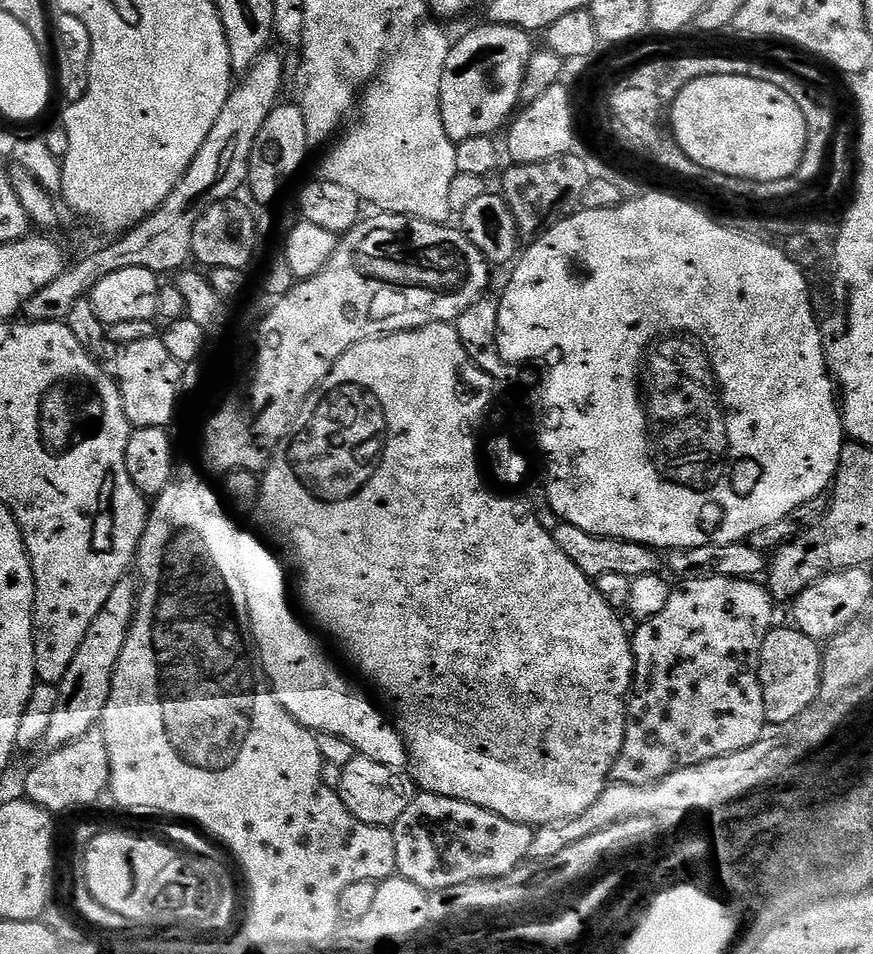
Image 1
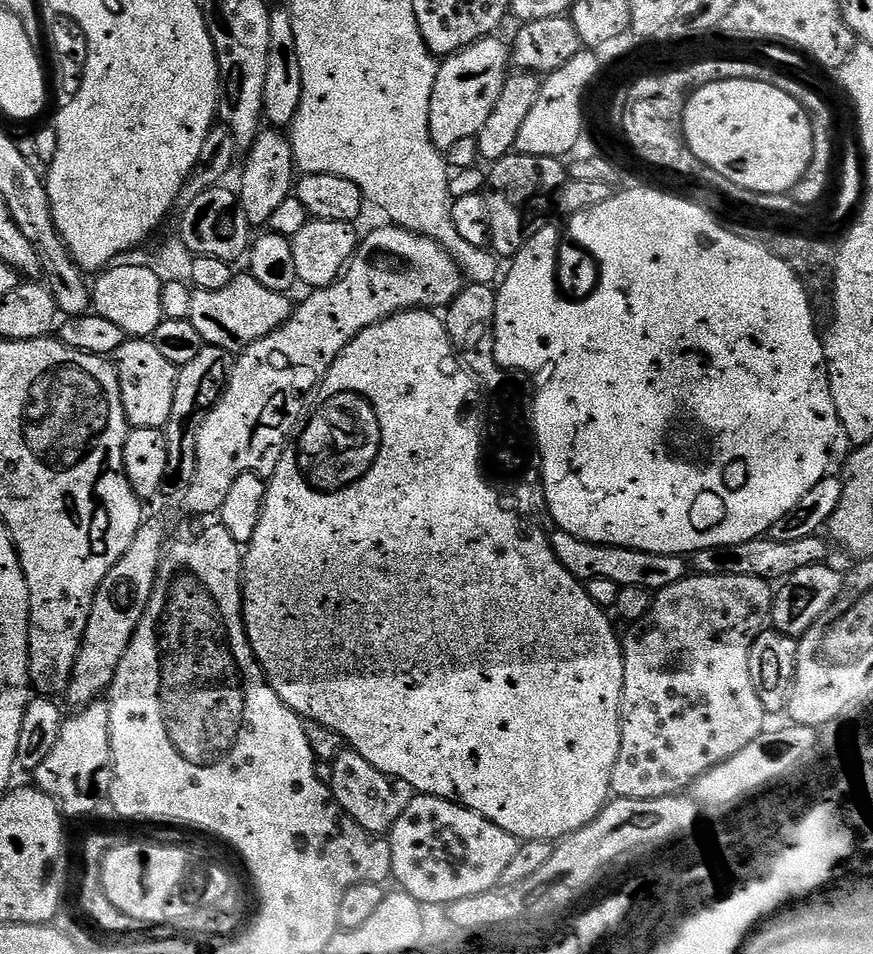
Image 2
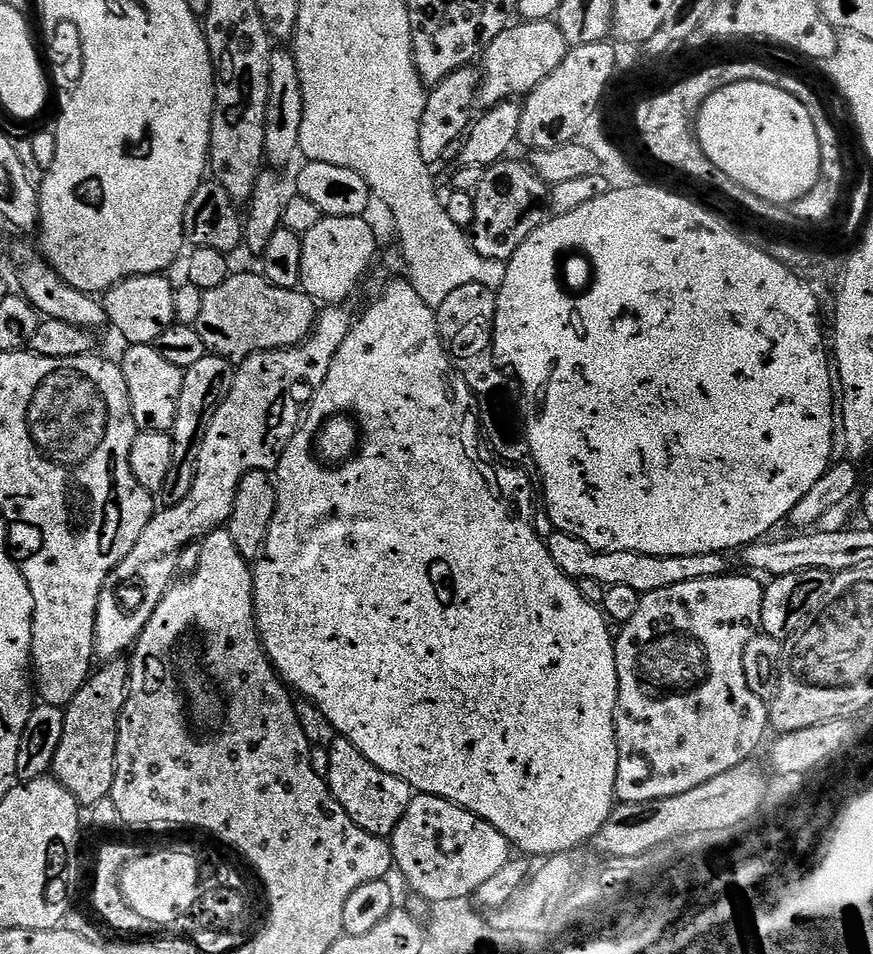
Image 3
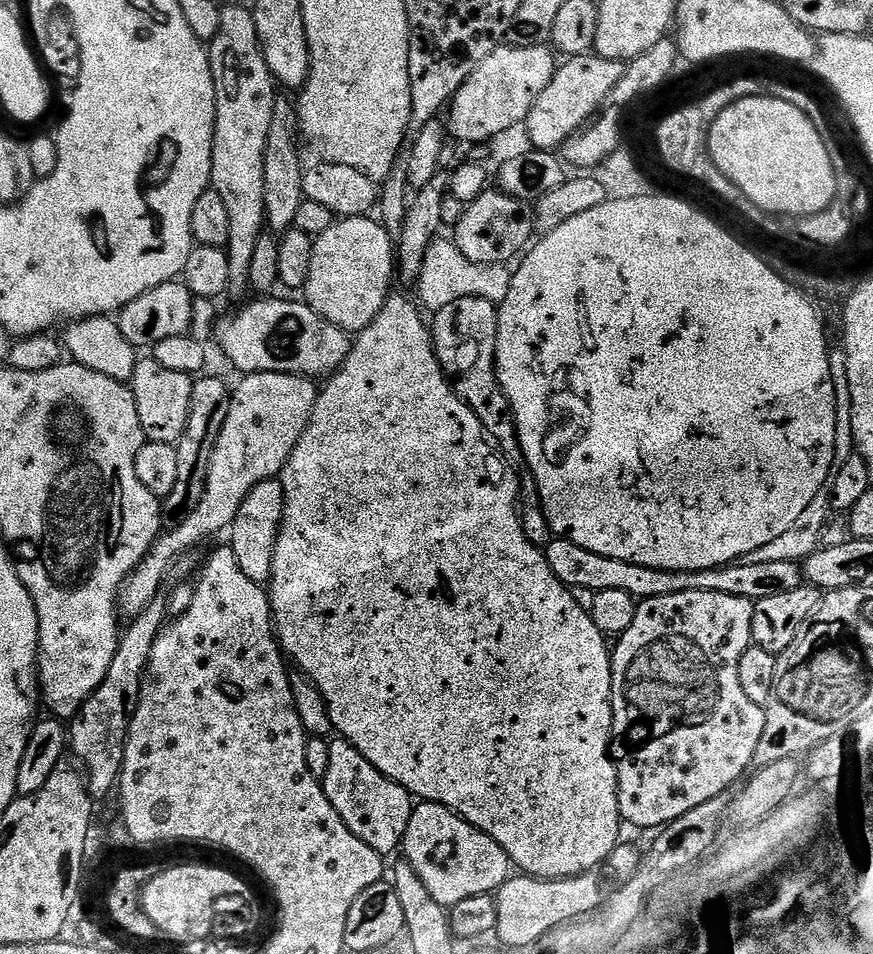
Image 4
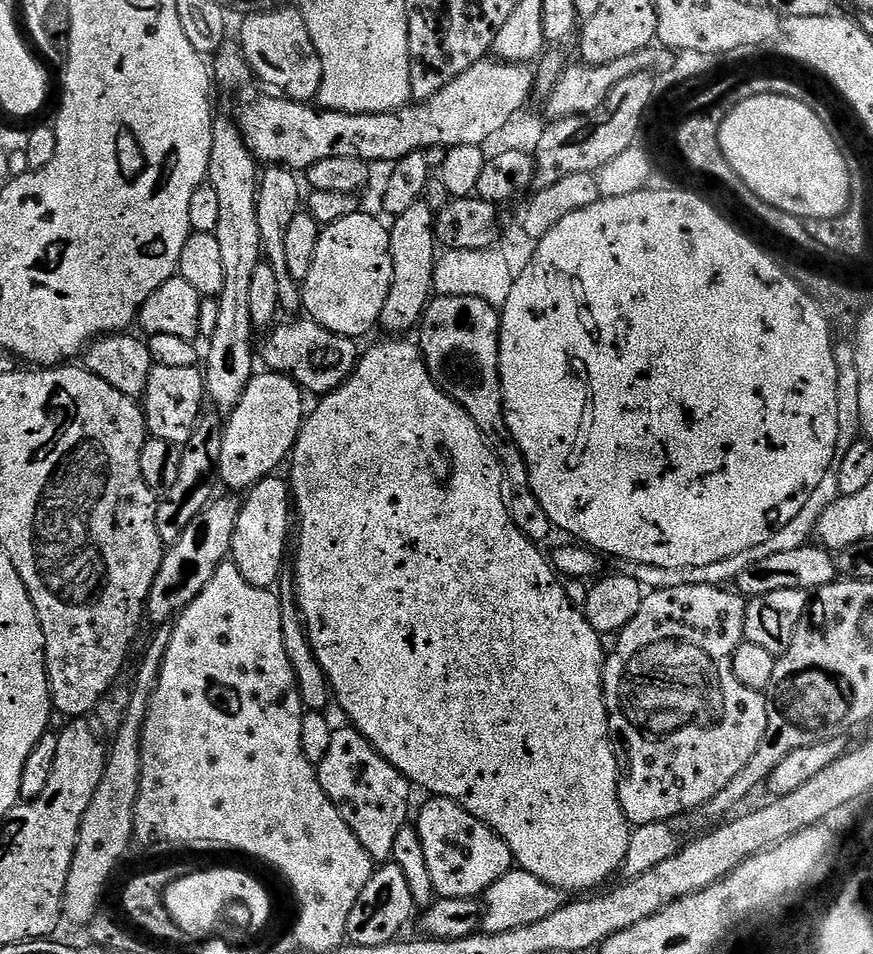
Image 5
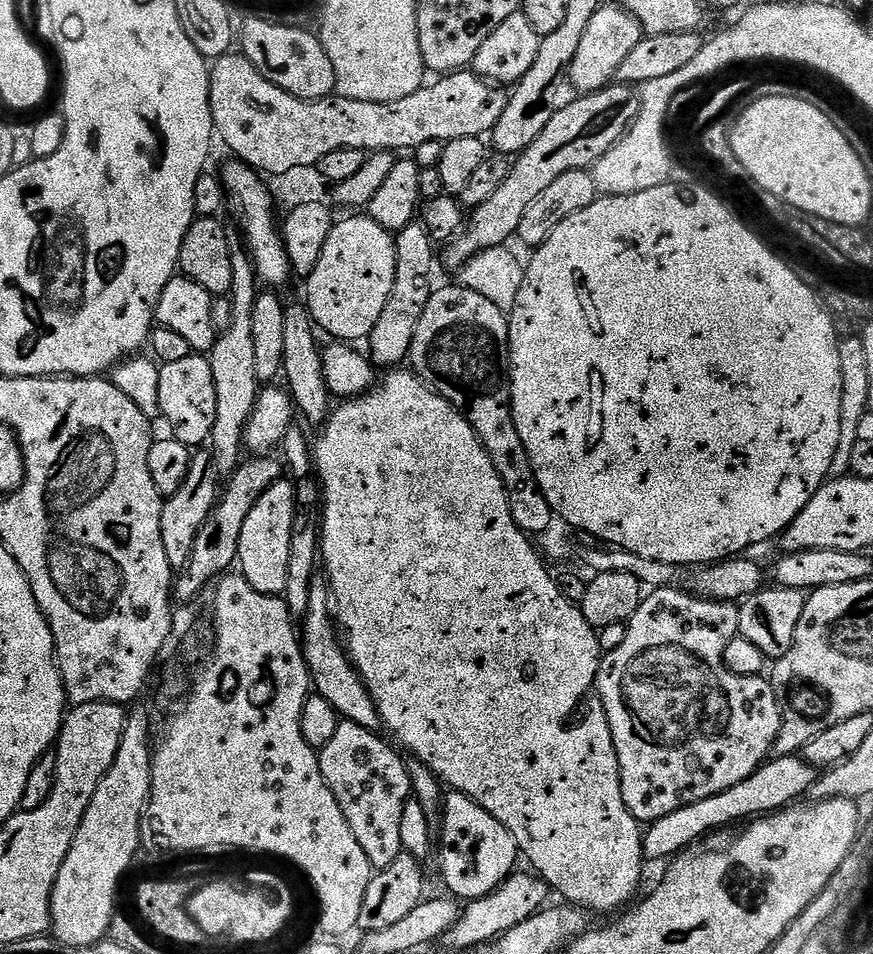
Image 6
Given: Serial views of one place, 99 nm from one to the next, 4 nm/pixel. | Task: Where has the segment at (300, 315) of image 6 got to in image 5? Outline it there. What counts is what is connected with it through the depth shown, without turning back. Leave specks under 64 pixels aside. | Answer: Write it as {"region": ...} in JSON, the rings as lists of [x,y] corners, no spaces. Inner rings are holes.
{"region":[[[268,166],[263,169],[260,178],[260,192],[256,195],[256,205],[258,206],[258,230],[262,230],[262,242],[266,253],[267,263],[271,264],[279,287],[279,304],[281,311],[288,316],[299,315],[303,311],[304,296],[301,283],[296,281],[290,274],[290,265],[286,257],[286,230],[290,227],[290,222],[302,210],[302,196],[300,200],[300,180],[295,171],[283,166]]]}

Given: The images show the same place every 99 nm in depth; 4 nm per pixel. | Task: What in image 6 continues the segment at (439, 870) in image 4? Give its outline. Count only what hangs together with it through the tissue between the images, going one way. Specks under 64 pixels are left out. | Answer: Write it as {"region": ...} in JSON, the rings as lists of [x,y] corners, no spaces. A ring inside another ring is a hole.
{"region":[[[449,791],[443,797],[442,815],[438,820],[438,856],[439,852],[440,876],[449,888],[447,891],[460,902],[490,894],[503,880],[513,875],[517,867],[518,849],[510,830],[506,830],[494,814],[482,810],[482,806],[478,806],[478,802],[470,799],[465,792]]]}

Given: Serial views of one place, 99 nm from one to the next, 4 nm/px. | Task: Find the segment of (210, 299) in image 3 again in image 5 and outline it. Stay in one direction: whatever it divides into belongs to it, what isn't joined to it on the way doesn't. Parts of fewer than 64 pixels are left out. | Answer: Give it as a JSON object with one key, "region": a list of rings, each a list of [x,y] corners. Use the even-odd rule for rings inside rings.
{"region":[[[292,318],[288,320],[289,324],[277,323],[275,327],[267,333],[269,335],[264,340],[264,356],[262,352],[262,360],[264,360],[269,369],[273,372],[281,374],[287,373],[291,376],[305,393],[320,392],[319,394],[327,394],[333,392],[334,389],[342,387],[344,383],[352,377],[352,372],[356,369],[357,361],[354,357],[357,355],[357,341],[350,336],[339,336],[330,330],[326,330],[321,324],[317,324],[311,318]]]}

